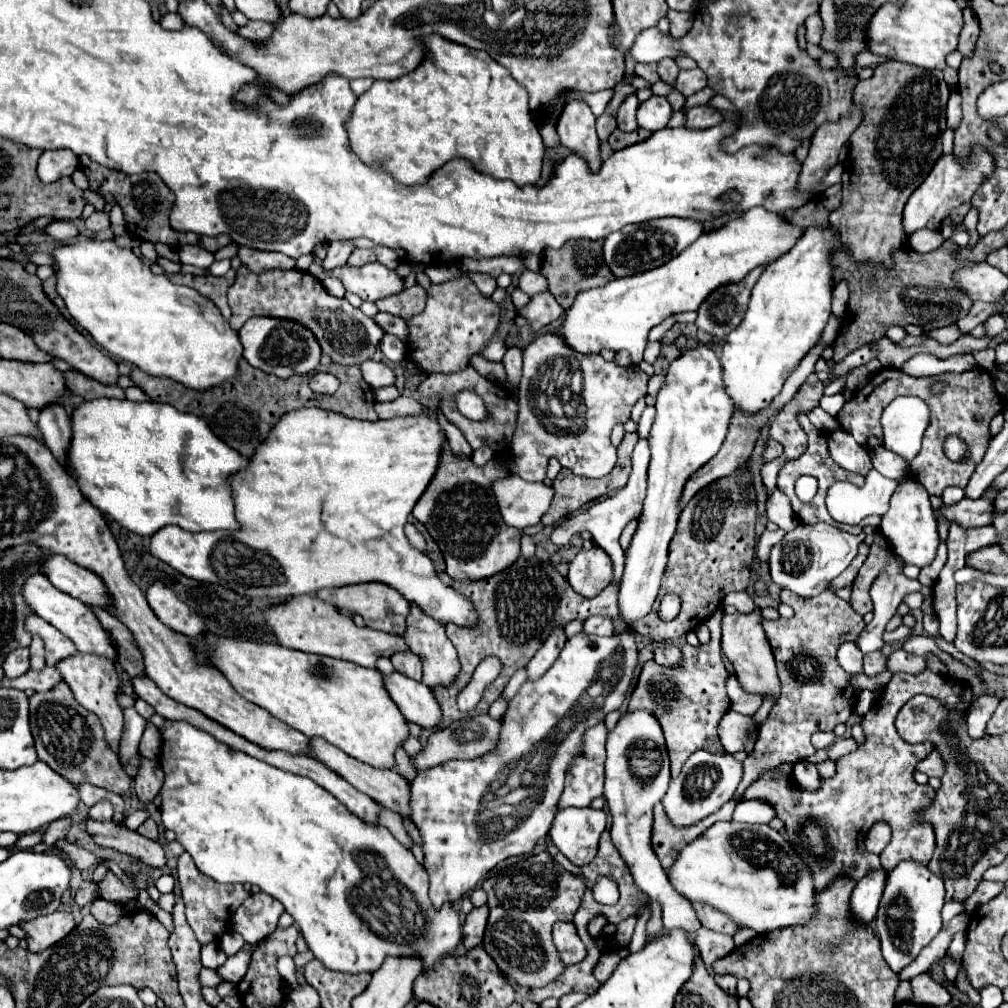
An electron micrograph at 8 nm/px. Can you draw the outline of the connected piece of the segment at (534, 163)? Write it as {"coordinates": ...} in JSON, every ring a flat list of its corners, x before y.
{"coordinates":[[438,34,424,38,434,60,426,58,414,72,396,80,376,80,368,92,358,96,354,112,346,124,352,150,372,166,384,166,398,182,414,186,426,184,434,170,454,158,468,160,482,174,512,180,516,186,536,184,542,172,544,144,536,122,530,116,528,92,512,74,482,50,464,48]]}

